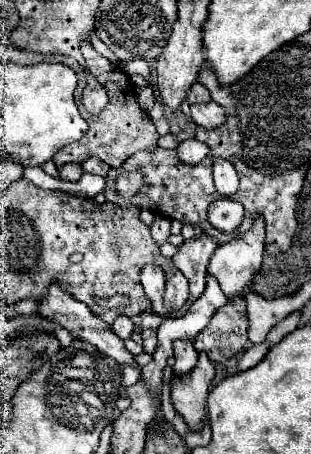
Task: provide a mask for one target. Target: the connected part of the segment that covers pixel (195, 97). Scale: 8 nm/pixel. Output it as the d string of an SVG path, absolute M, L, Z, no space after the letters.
M195 82L191 86L191 92L187 94L187 100L189 100L189 104L199 104L199 102L209 102L211 96L209 96L209 90L203 84Z

